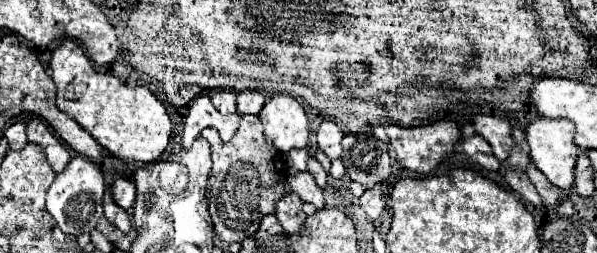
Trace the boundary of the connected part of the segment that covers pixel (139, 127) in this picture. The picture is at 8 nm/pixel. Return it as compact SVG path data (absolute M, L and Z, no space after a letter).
M63 40L51 54L51 78L57 86L57 106L75 118L107 152L123 160L155 162L165 152L171 136L171 120L157 96L143 88L129 88L117 76L97 72L83 48L73 40Z

